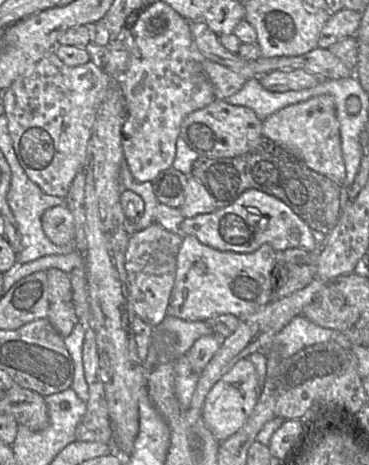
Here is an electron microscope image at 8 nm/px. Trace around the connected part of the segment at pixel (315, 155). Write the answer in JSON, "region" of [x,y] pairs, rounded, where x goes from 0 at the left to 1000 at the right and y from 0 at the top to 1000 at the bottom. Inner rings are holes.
{"region":[[[854,206],[753,237],[713,258],[710,286],[794,329],[848,368],[924,396],[932,391],[938,357],[924,320],[921,269],[897,206]]]}

